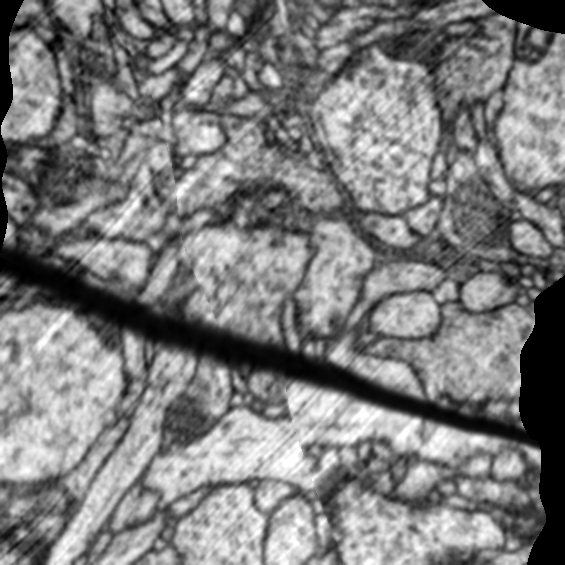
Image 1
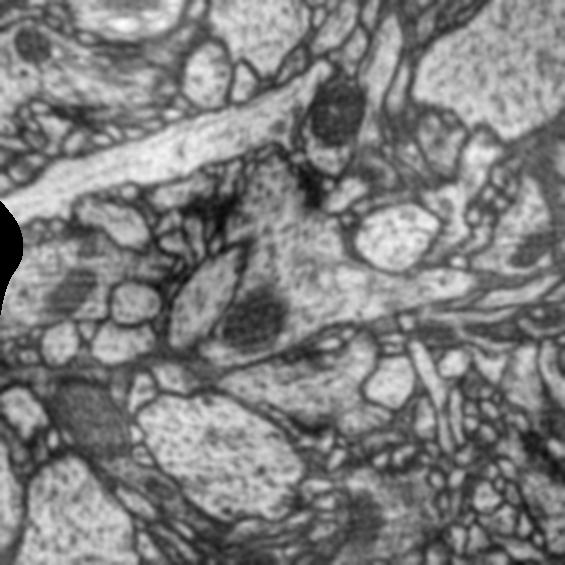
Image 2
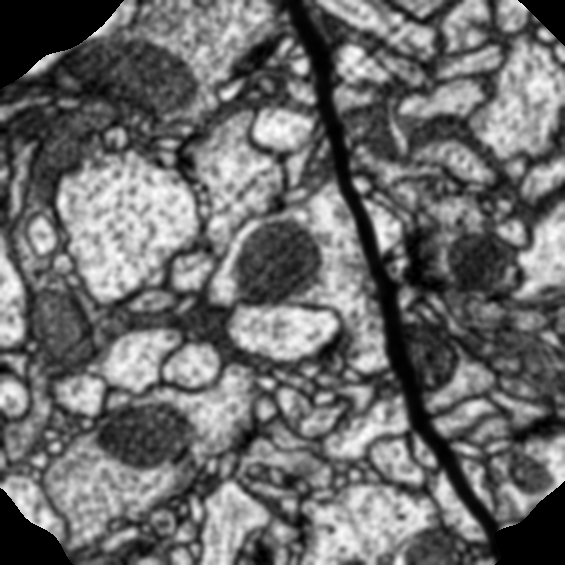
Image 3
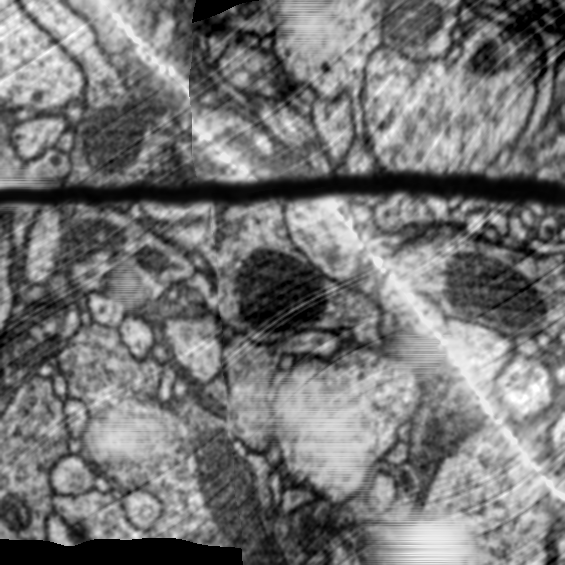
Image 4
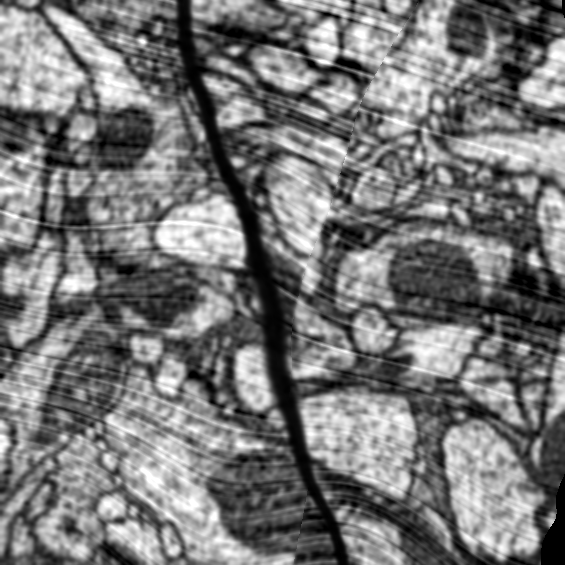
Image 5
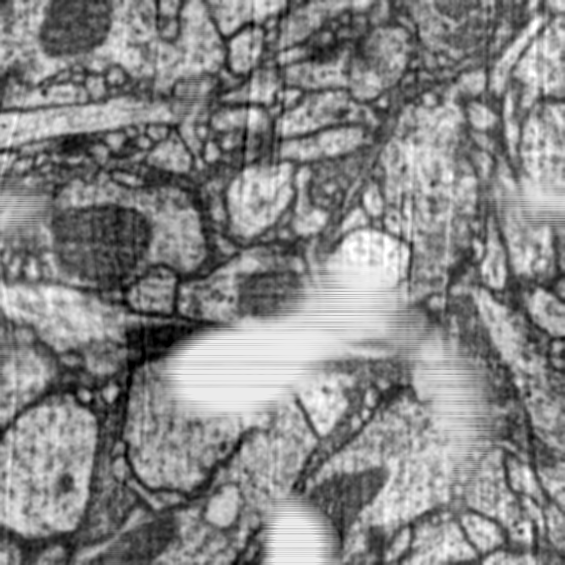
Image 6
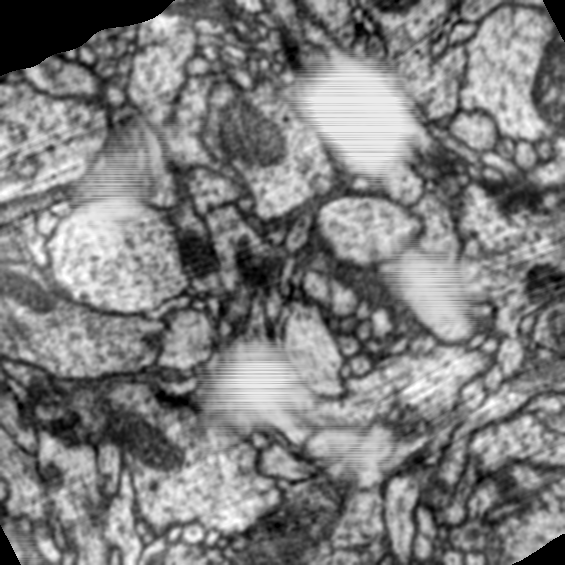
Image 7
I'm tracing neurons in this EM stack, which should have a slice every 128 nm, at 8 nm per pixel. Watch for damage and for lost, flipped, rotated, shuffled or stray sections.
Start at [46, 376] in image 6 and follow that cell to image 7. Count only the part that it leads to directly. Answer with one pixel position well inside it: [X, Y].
[50, 74]

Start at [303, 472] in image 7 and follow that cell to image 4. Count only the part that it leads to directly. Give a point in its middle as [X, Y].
[136, 336]

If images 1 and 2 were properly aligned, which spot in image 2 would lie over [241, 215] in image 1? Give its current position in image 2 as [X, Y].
[308, 341]

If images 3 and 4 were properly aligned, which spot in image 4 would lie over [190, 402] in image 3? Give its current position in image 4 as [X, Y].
[452, 289]

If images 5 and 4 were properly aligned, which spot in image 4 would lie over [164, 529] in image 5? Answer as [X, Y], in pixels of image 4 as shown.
[136, 494]

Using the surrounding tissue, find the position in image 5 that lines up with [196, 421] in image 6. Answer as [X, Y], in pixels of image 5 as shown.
[355, 436]

